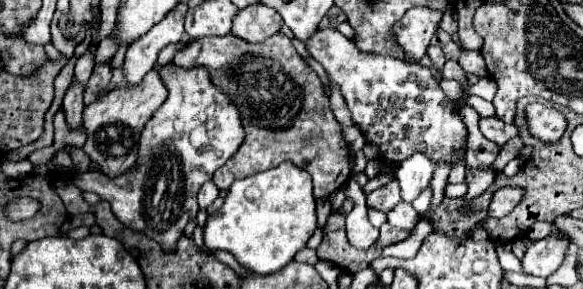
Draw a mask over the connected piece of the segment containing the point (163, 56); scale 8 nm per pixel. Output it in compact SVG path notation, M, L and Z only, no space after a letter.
M178 42L176 44L170 44L164 47L158 55L157 65L163 66L170 63L176 51L180 50L183 46L183 42Z

